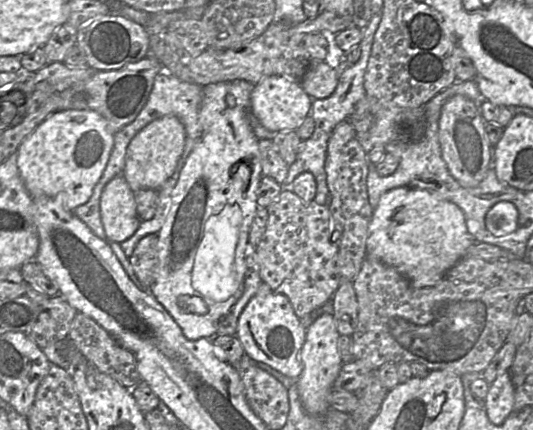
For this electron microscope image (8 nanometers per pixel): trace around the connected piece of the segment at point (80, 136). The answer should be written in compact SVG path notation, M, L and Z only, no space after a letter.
M62 110L51 114L19 145L17 166L24 186L31 197L59 199L70 211L87 203L101 178L114 144L114 134L105 120L90 110Z

